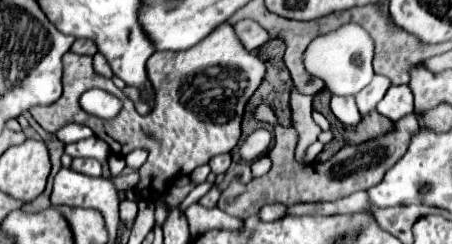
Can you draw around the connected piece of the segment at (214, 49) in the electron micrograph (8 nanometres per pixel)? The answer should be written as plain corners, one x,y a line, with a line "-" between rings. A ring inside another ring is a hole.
220,24
210,36
206,36
202,42
198,42
196,46
192,46
188,50
182,50
182,52
154,52
150,56
150,60
148,60
148,80
152,82
156,98
154,98
154,110
146,116
140,116
134,110
134,102
128,100
122,94
122,90
114,86
114,82
110,78
100,76
92,68
92,56
78,56
74,52
66,52
62,62
64,62
64,78
62,78
64,94
50,106
34,106
30,110
32,118
50,134
56,134
62,126
72,124
72,122
84,124
84,126
92,128
94,134
110,146
112,154
126,156
126,154
130,154
132,150
138,150
138,148
146,150
148,152
148,162
144,162
144,166
138,170
140,180
138,180
134,190
138,192
138,196
142,200
150,200
150,202
164,196
164,192
168,190
168,186
174,178
188,176
196,166
208,164
208,160
212,156
230,152
238,144
242,110
244,110
246,102
250,100
250,96
262,84
264,72
266,72
262,60
242,46
242,42
238,40
234,28
230,24
-
90,88
102,88
102,90
108,90
110,94
118,96
124,102
122,112
114,120
100,120
100,118
94,118
94,116
86,114
84,110
80,110
78,98
80,98
82,92
86,92

